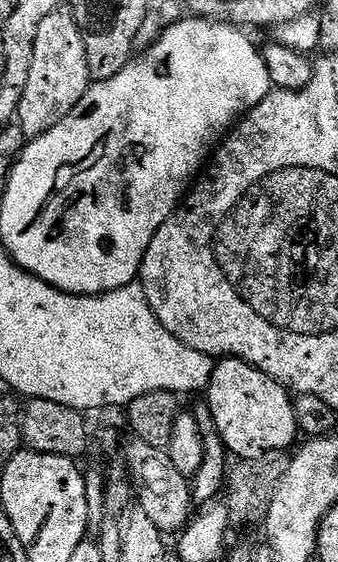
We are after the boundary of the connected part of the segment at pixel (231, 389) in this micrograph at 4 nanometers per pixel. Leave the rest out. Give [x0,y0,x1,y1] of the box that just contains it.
[206,358,298,458]

